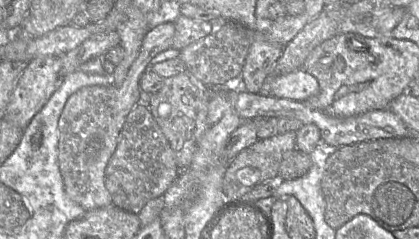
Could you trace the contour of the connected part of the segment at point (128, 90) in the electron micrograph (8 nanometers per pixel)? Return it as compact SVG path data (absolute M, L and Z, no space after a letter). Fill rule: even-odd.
M173 22L149 29L136 59L120 86L87 86L68 98L58 122L58 165L66 194L86 211L113 204L105 187L106 166L116 149L127 115L143 101L139 85L141 76L148 67L151 67L151 60L157 54L172 47L174 35Z

